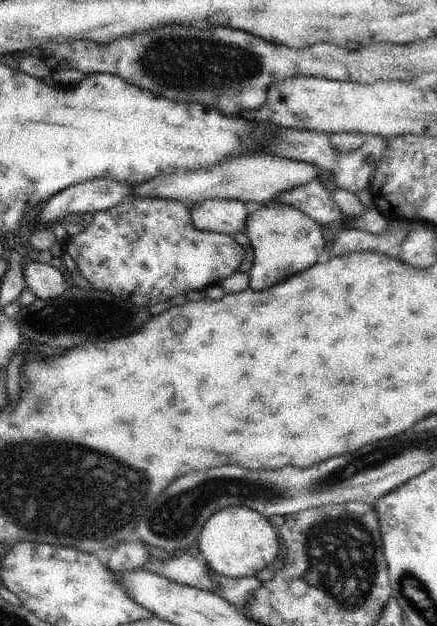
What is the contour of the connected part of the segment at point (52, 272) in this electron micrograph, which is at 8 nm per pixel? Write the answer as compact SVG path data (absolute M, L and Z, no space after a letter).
M37 259L29 262L23 270L26 287L36 294L38 298L57 298L69 288L71 281L64 269L54 268Z

